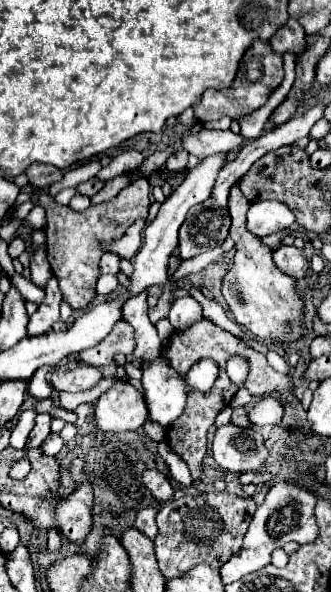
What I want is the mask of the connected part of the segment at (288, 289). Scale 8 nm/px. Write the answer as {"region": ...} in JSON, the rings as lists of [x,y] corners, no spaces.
{"region":[[[235,183],[229,191],[229,213],[231,213],[231,233],[229,237],[235,241],[235,263],[223,277],[223,297],[235,317],[237,323],[247,327],[259,339],[279,339],[279,341],[295,341],[301,335],[301,297],[295,293],[295,279],[281,273],[273,261],[271,247],[263,245],[261,237],[255,237],[247,231],[245,215],[249,211],[249,199],[241,193],[239,183]]]}

